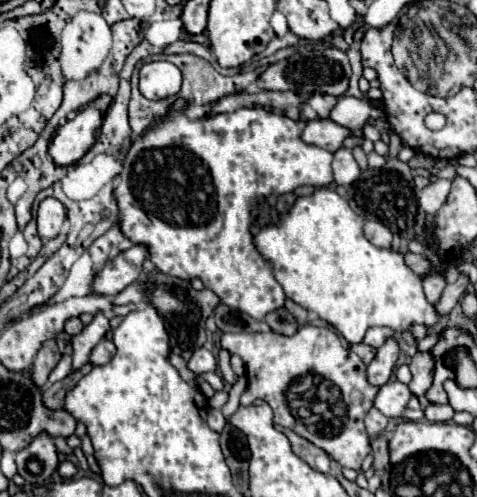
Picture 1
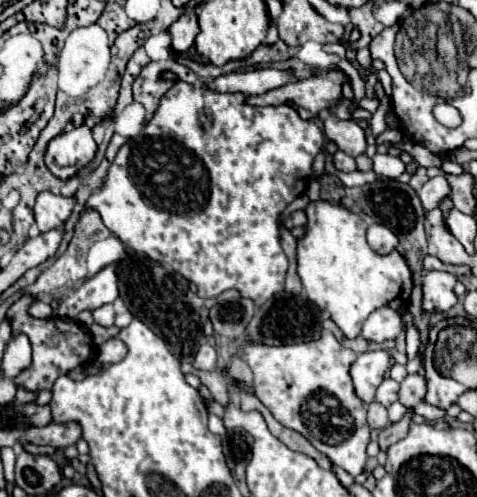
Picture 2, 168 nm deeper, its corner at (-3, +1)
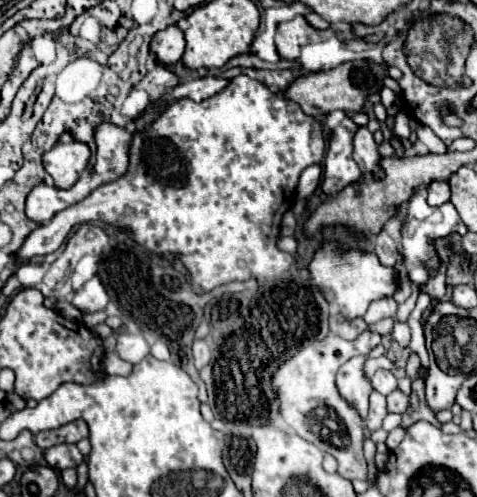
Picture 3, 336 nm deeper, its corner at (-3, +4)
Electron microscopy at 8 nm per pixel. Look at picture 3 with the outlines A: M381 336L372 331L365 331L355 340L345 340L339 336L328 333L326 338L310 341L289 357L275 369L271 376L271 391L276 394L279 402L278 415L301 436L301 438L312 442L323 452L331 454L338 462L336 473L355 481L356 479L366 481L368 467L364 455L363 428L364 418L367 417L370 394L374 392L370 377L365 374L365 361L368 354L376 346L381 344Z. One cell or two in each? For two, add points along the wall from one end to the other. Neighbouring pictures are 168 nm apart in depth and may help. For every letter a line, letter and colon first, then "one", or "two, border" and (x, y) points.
A: two, border (367, 355), (355, 354), (338, 368), (335, 375), (335, 386), (338, 392), (363, 418)

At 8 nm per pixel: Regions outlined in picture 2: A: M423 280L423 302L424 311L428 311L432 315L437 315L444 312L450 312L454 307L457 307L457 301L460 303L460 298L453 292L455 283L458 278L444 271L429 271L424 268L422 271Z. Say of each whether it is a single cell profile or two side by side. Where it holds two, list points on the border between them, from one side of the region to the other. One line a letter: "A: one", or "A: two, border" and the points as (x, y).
A: one

